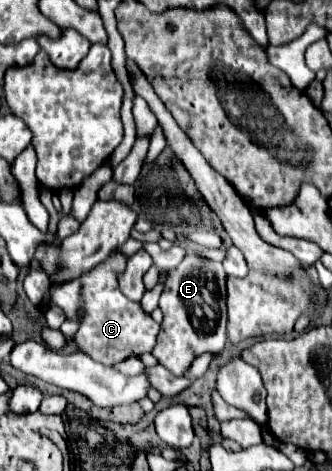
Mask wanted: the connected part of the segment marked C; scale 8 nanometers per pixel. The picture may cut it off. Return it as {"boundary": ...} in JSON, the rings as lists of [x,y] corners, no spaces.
{"boundary":[[[116,255],[116,257],[108,259],[104,265],[94,267],[94,271],[88,271],[80,279],[50,287],[52,303],[58,305],[68,319],[72,319],[76,315],[80,305],[86,309],[80,329],[74,335],[74,343],[78,343],[78,347],[86,355],[90,355],[92,359],[96,359],[104,365],[112,365],[112,363],[124,361],[128,357],[138,357],[142,353],[150,353],[156,343],[156,335],[160,331],[160,325],[142,311],[140,303],[126,299],[118,291],[116,271],[122,271],[124,265],[126,265],[126,257]]]}

